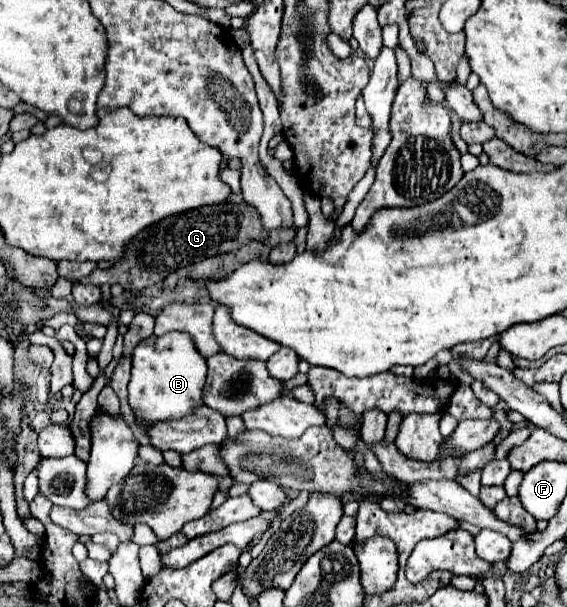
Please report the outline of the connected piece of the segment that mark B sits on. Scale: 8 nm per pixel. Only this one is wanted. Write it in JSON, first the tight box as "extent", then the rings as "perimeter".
{"extent":[128,331,206,431],"perimeter":[[[172,331],[162,337],[152,335],[140,341],[132,353],[132,377],[128,383],[128,405],[136,425],[142,431],[148,431],[154,423],[192,415],[204,405],[202,389],[206,385],[206,373],[206,357],[196,349],[196,343],[188,333]]]}

